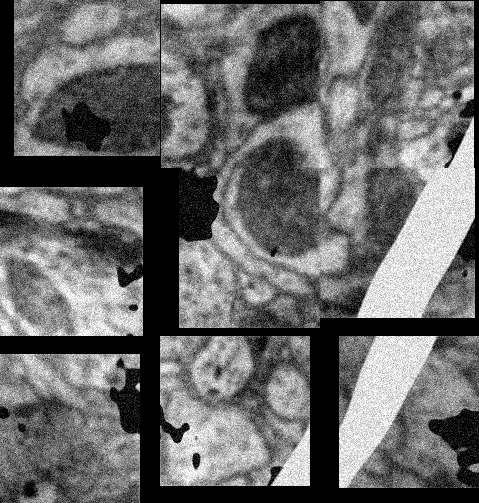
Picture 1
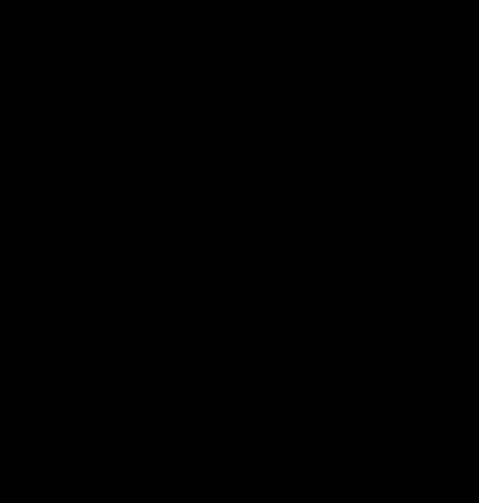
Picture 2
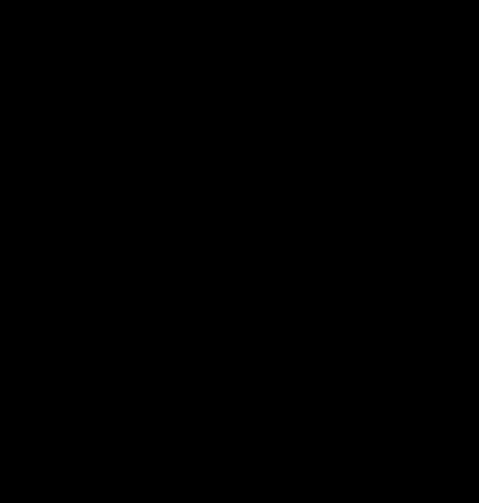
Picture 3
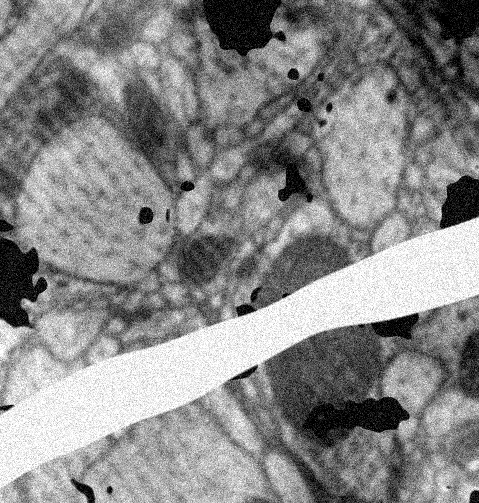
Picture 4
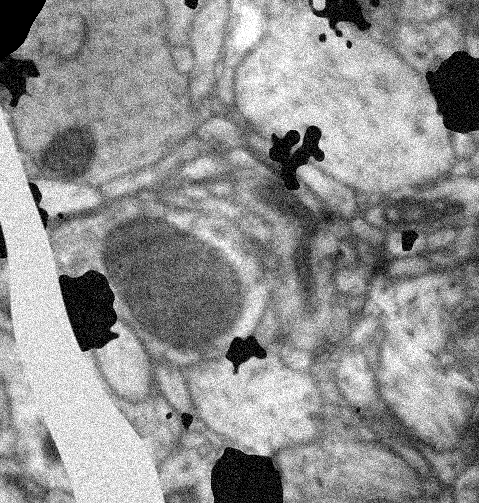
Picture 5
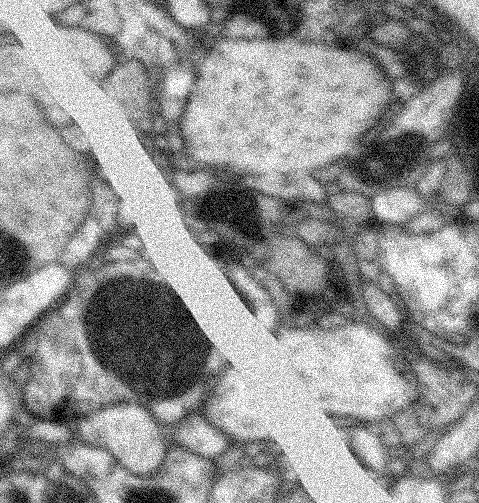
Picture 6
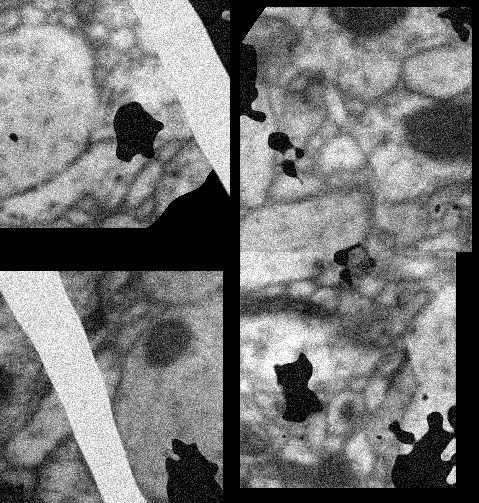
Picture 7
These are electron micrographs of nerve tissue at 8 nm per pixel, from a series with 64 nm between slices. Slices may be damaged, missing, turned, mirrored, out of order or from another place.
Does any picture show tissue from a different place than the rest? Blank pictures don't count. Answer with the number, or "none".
1

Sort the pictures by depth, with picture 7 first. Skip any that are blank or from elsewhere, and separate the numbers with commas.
7, 4, 6, 5

